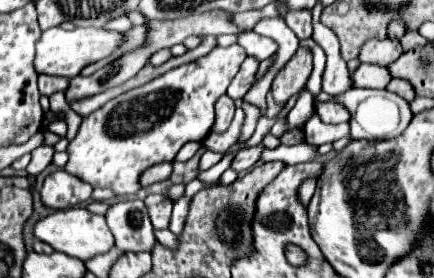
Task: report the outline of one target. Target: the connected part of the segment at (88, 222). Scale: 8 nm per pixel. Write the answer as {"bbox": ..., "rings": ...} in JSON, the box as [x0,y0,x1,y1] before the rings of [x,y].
{"bbox":[33,208,113,260],"rings":[[[65,208],[65,210],[55,210],[43,220],[39,220],[33,226],[33,236],[45,244],[49,244],[55,252],[63,252],[67,256],[75,256],[79,260],[89,260],[97,254],[109,252],[113,248],[113,236],[111,230],[107,228],[107,222],[103,216],[91,214],[85,208]]]}

